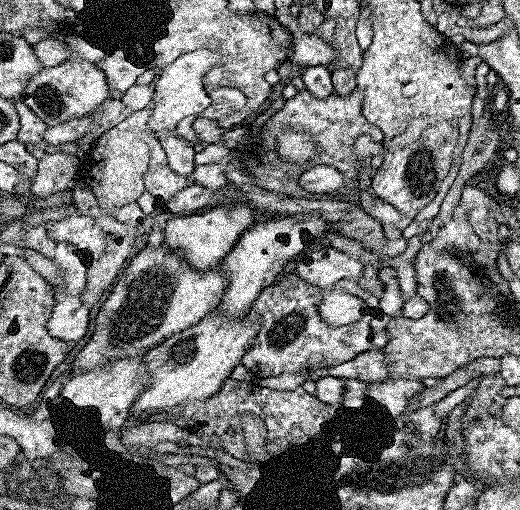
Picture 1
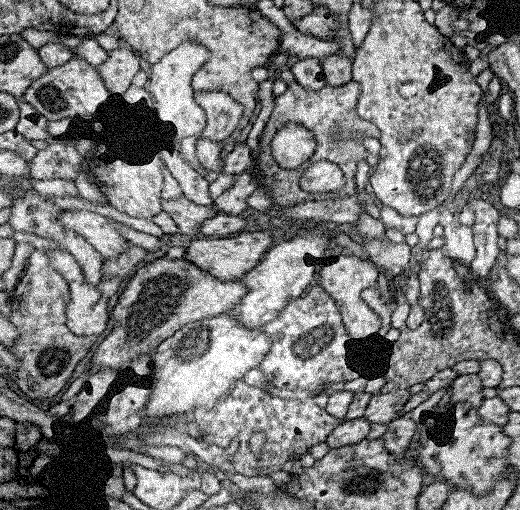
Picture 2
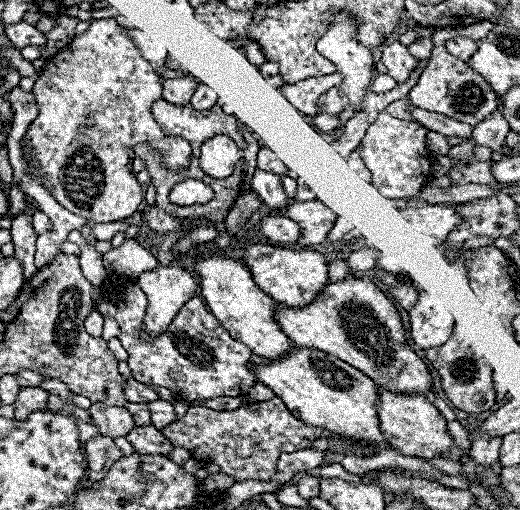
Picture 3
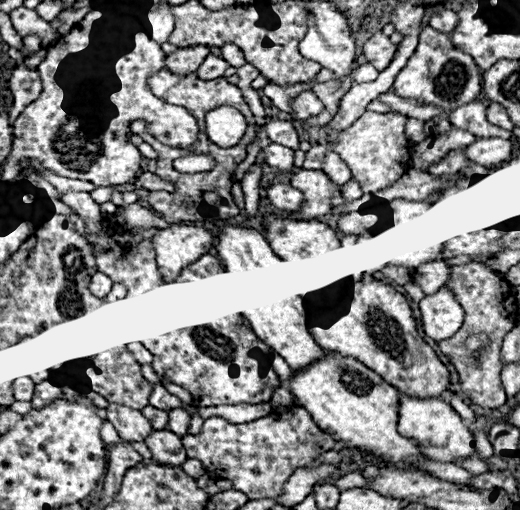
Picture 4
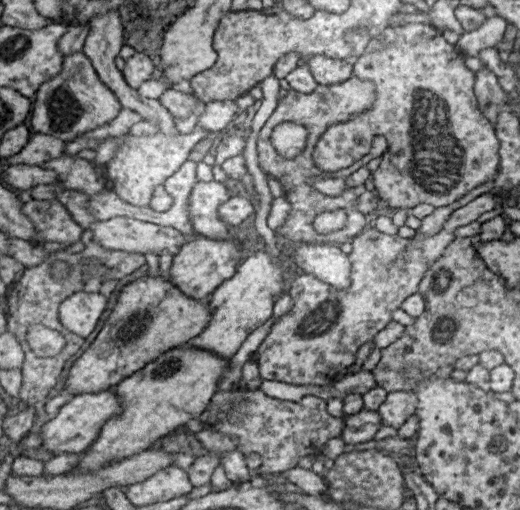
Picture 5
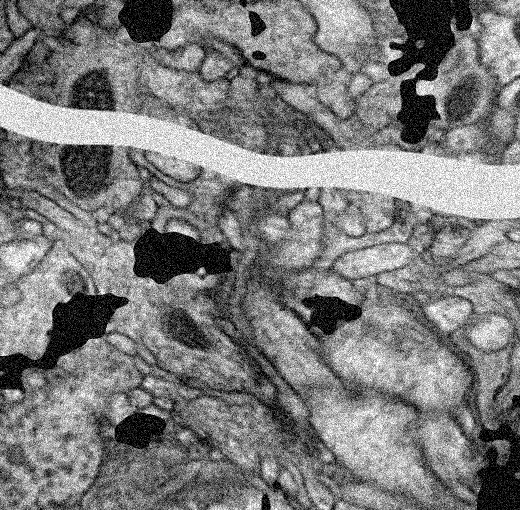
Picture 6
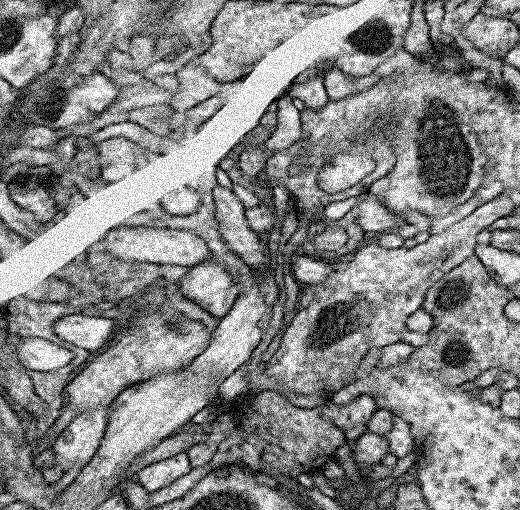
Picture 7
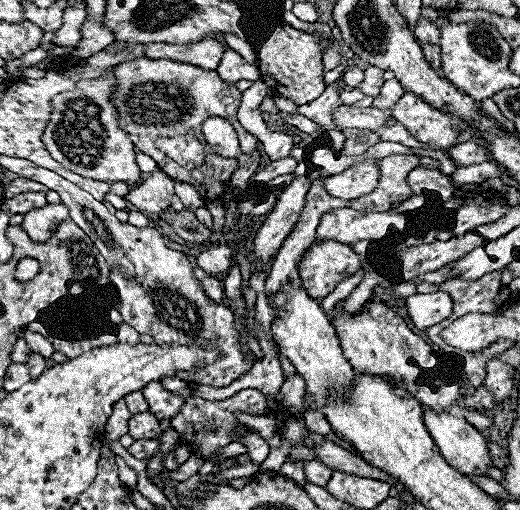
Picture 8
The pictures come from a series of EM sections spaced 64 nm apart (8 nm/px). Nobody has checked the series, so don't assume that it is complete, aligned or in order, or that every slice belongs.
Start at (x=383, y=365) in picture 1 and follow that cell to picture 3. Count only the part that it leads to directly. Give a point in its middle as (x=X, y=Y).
(x=136, y=392)

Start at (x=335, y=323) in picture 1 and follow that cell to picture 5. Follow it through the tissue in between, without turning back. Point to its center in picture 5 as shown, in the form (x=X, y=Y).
(x=328, y=264)

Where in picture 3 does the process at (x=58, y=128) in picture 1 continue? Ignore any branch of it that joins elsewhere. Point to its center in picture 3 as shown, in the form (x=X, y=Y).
(x=434, y=123)

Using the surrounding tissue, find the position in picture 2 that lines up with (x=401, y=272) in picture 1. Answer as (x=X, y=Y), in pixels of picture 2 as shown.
(x=406, y=283)

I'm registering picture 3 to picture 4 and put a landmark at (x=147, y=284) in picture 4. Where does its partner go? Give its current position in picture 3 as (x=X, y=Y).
(x=136, y=325)

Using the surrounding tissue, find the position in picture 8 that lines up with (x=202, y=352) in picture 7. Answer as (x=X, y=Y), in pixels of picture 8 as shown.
(x=334, y=341)

